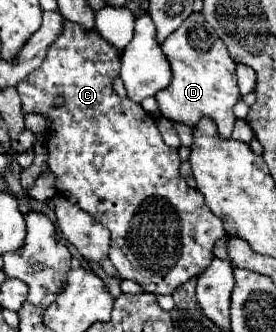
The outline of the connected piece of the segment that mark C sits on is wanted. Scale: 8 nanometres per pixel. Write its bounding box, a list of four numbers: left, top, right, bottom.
[17,21,225,295]

